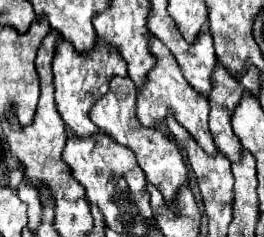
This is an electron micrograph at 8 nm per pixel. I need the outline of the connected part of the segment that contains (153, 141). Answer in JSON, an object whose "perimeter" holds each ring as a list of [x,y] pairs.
{"perimeter":[[[115,78],[109,84],[109,92],[95,102],[95,106],[91,108],[91,120],[109,136],[113,138],[117,144],[129,148],[135,152],[135,158],[139,162],[139,166],[143,168],[147,180],[159,188],[159,192],[163,194],[167,206],[173,212],[177,210],[175,198],[179,188],[189,186],[189,170],[183,164],[183,156],[179,152],[179,146],[169,140],[163,132],[153,130],[153,128],[143,128],[135,116],[135,106],[137,106],[137,88],[133,84],[131,78]]]}

